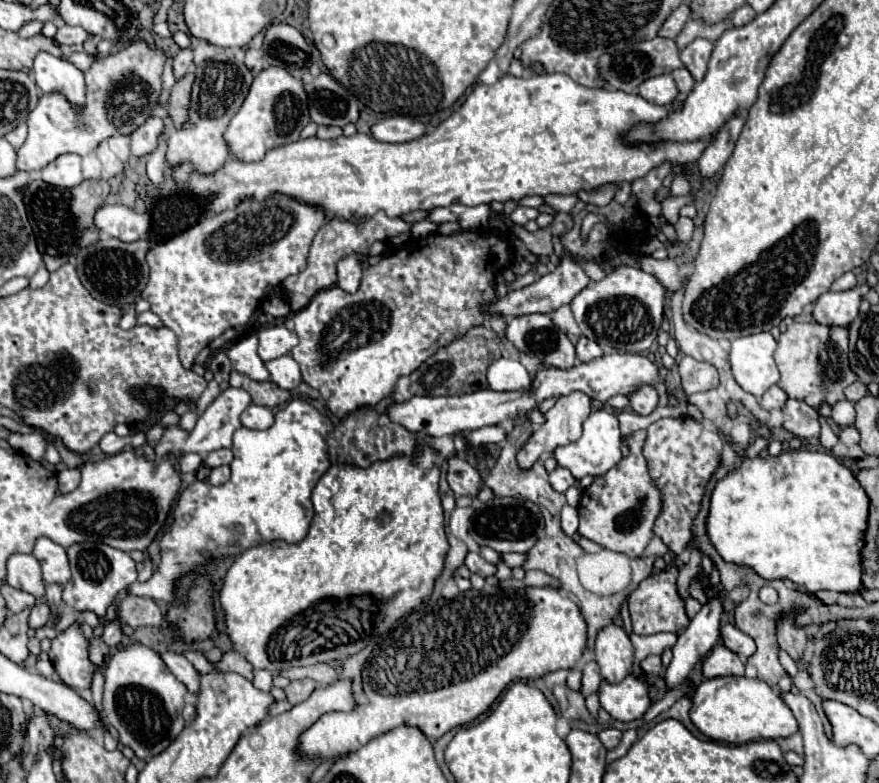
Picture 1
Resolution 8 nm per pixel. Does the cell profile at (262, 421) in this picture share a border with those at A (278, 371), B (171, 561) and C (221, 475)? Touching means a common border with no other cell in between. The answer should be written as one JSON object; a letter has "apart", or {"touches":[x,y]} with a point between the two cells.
{"A":"apart","B":{"touches":[260,429]},"C":"apart"}

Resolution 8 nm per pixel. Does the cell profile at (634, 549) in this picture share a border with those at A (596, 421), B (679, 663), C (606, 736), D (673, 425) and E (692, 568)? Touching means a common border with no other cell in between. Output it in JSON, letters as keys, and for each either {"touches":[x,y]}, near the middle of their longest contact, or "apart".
{"A":{"touches":[610,468]},"B":"apart","C":"apart","D":{"touches":[654,481]},"E":"apart"}

